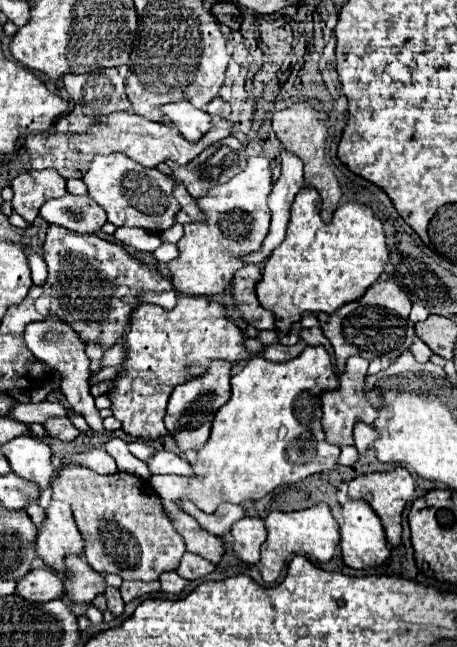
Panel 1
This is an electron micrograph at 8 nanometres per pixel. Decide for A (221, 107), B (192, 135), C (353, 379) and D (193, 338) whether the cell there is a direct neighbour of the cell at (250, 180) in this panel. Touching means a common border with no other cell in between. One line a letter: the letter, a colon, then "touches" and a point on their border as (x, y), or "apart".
A: apart
B: apart
C: apart
D: touches (196, 295)

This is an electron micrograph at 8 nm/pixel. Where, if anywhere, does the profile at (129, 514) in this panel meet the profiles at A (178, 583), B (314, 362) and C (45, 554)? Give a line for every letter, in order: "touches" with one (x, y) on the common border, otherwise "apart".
A: touches (166, 571)
B: touches (154, 490)
C: touches (74, 521)

